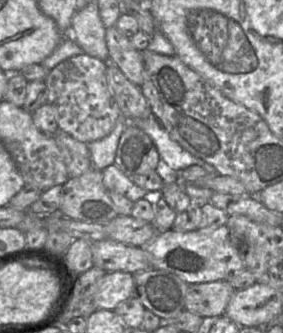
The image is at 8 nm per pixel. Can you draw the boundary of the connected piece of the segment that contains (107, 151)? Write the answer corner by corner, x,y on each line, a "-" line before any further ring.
122,114
116,121
113,130
104,138
86,143
91,154
93,166
99,170
114,164
116,150
121,134
129,120

